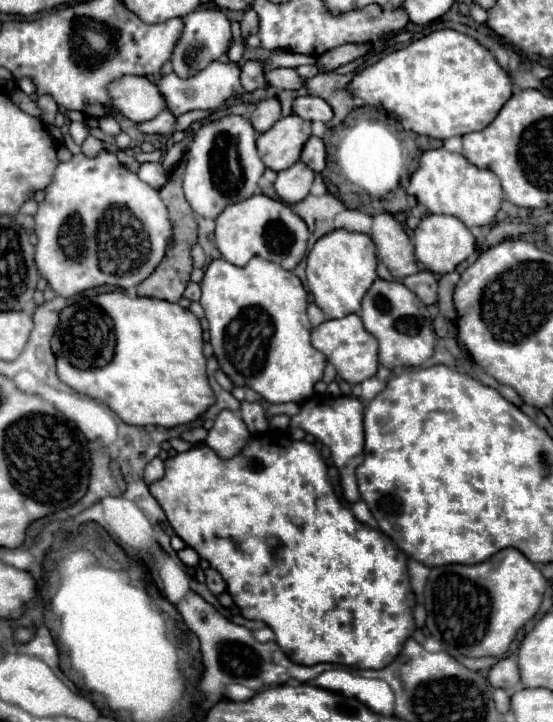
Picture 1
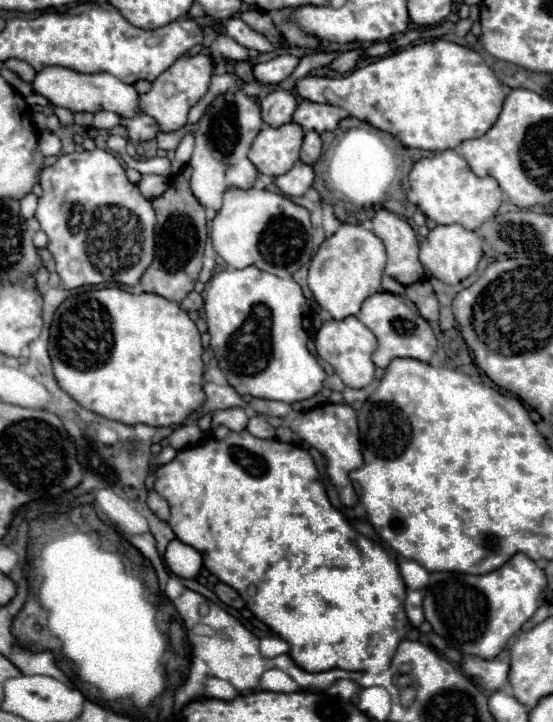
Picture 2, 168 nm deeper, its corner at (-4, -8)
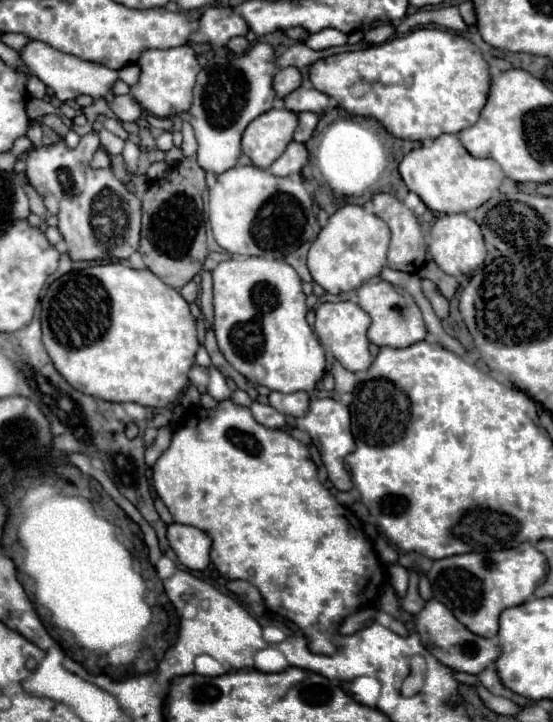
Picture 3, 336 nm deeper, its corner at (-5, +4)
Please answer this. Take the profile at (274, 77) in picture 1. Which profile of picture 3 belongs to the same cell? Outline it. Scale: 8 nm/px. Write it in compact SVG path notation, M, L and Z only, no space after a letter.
M438 27L417 28L406 36L396 36L384 44L370 46L358 52L344 52L318 60L310 66L310 82L316 90L332 96L348 114L372 116L396 138L404 140L430 140L440 134L458 134L460 130L476 124L484 96L488 96L488 62L478 46L458 34Z

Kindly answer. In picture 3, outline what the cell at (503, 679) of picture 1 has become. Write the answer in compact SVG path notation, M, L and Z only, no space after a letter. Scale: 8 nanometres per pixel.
M430 600L424 610L416 616L416 632L422 636L422 642L426 644L426 648L446 666L450 666L456 672L466 672L466 674L480 674L482 670L486 670L486 666L494 664L500 656L500 646L496 644L496 640L490 638L482 638L472 634L468 628L464 628L454 616L452 612L440 604L438 600Z

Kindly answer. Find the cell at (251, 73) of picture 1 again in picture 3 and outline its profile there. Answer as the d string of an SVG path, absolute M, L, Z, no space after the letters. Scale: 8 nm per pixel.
M236 36L236 38L232 38L230 42L228 42L228 48L234 52L234 54L244 54L244 52L248 52L248 48L250 48L250 42L244 38L244 36Z

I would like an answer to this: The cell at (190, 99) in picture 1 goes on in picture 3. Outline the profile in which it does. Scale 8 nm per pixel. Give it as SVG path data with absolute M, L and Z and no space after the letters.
M190 44L168 48L168 50L146 50L142 52L138 66L142 68L140 80L130 86L130 94L142 104L142 108L156 118L174 118L180 112L188 112L192 106L192 88L200 72L200 62Z

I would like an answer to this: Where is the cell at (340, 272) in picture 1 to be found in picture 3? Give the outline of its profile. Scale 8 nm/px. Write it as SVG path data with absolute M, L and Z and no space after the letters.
M342 206L336 210L328 224L320 230L318 238L310 246L308 252L308 270L316 284L320 284L330 294L352 292L360 288L370 278L378 276L386 264L386 250L388 250L388 224L378 216L366 212L362 206Z

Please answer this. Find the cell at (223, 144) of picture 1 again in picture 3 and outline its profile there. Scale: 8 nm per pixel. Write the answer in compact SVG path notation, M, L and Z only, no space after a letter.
M258 42L242 56L222 52L220 56L210 58L198 74L198 82L194 86L194 102L190 108L190 122L198 142L196 156L202 170L220 176L228 168L238 166L242 156L240 142L244 128L256 116L268 112L276 104L276 94L272 90L272 52L272 46L264 42Z

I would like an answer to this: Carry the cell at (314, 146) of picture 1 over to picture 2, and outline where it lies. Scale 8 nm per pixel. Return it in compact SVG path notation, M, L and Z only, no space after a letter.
M307 132L305 134L305 140L303 140L303 146L301 146L301 162L305 164L315 164L319 160L319 154L321 154L321 138L317 132Z

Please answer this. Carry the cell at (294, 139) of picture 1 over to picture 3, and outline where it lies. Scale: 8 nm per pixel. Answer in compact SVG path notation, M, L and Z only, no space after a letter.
M272 108L268 112L264 112L262 116L258 116L256 120L252 120L242 136L242 152L246 156L252 158L254 166L266 170L272 166L272 162L276 162L280 158L280 152L284 152L284 148L292 142L294 130L298 124L298 116L294 112L288 112L286 108Z

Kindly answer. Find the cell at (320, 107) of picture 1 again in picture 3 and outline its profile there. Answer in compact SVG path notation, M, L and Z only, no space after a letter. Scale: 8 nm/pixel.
M298 88L292 94L284 98L284 108L292 110L296 114L300 112L316 112L322 114L330 104L330 96L324 92L318 92L314 88Z

